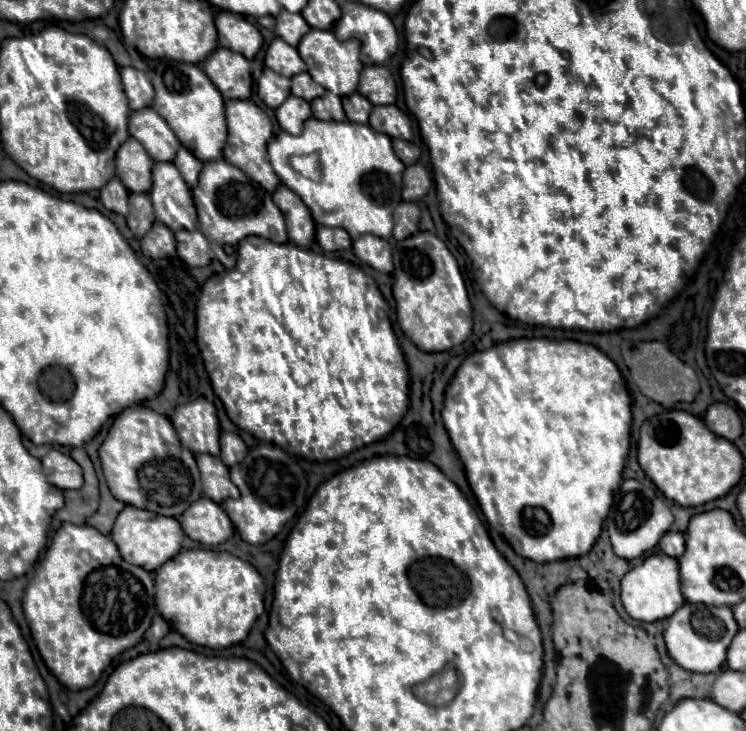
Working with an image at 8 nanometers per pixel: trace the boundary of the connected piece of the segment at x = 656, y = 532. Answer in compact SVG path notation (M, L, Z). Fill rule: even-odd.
M625 480L621 484L621 488L615 494L611 512L605 520L613 552L623 560L633 560L649 552L659 542L659 538L671 528L671 524L673 524L673 514L665 506L663 498L653 488L643 486L637 480Z

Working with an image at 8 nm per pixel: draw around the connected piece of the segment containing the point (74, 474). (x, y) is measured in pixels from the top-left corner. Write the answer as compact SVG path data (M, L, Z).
M49 450L43 456L43 474L49 484L53 484L59 490L79 490L83 486L83 472L71 456L59 452L59 450Z

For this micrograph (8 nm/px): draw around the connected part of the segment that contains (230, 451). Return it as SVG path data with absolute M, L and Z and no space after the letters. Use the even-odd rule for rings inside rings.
M231 432L221 434L221 460L223 460L223 464L233 466L239 460L243 460L245 454L247 454L247 446L237 434L231 434Z

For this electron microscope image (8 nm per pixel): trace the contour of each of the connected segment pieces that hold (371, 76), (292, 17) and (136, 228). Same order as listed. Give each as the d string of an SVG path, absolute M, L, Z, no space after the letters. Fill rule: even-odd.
M365 66L361 72L361 82L357 92L375 106L395 104L395 94L397 94L395 80L385 66Z
M281 12L277 16L277 24L275 24L275 34L285 40L291 46L297 46L301 42L301 38L309 32L309 24L303 20L301 14L291 14L291 12Z
M131 194L129 196L129 214L127 214L127 226L131 228L131 232L137 238L143 238L153 222L155 222L155 214L153 214L153 206L147 194Z

